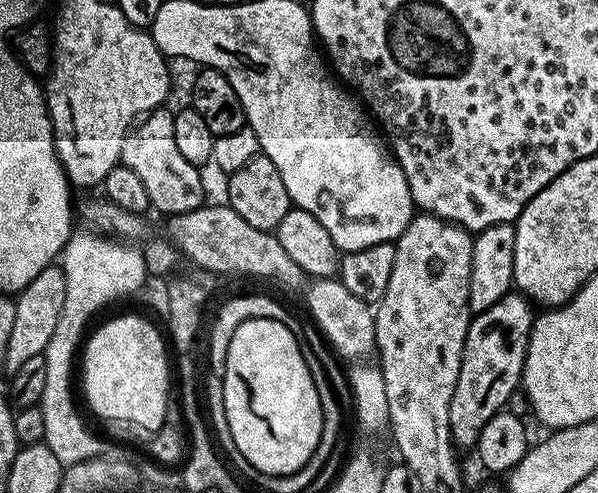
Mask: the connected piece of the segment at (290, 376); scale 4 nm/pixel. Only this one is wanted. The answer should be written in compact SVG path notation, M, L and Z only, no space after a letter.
M253 318L238 326L226 353L224 419L236 451L260 475L289 475L318 449L322 437L320 389L310 377L297 332L278 321Z

